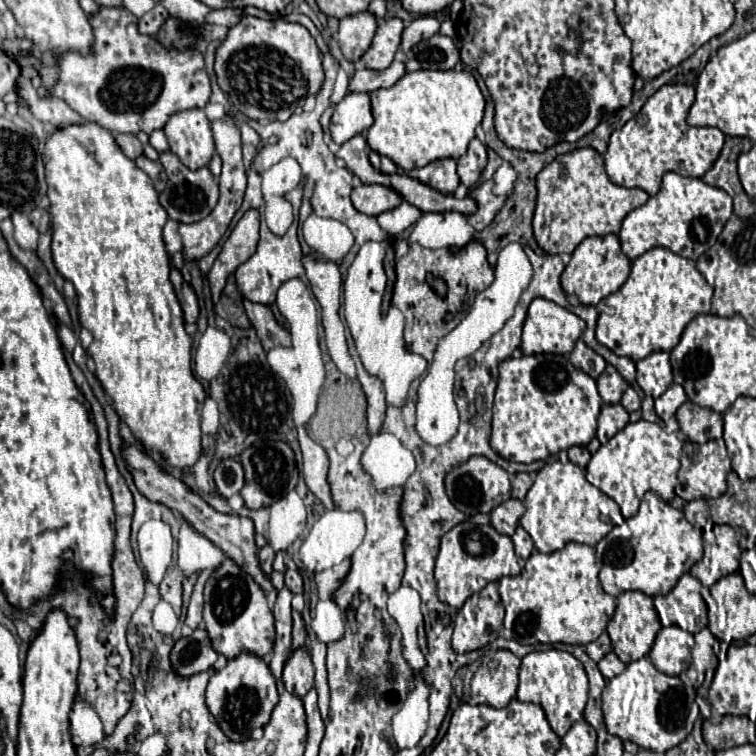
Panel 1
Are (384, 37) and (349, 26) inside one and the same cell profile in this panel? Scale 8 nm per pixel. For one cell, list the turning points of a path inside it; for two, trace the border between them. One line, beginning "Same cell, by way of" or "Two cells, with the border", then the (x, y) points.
Two cells, with the border (359, 65), (362, 55), (364, 55), (364, 53), (366, 53), (366, 51), (370, 48), (372, 39), (374, 38), (375, 30), (377, 29), (378, 21)

